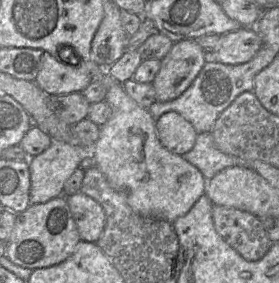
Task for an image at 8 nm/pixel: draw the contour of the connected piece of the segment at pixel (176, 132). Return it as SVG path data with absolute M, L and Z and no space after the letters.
M166 112L155 121L155 125L160 142L171 153L182 156L194 147L197 132L179 113Z

